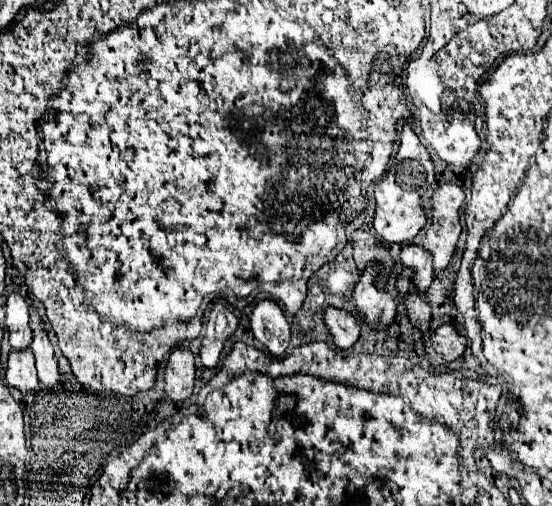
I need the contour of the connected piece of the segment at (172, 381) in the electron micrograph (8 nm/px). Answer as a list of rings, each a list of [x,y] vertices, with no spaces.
[[[174,349],[166,365],[166,395],[174,401],[184,401],[194,391],[194,355],[188,349]]]

